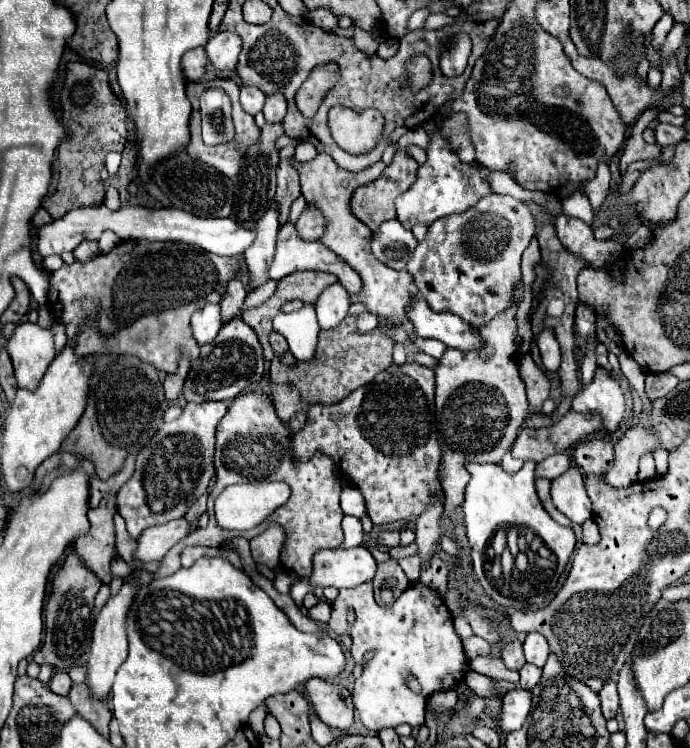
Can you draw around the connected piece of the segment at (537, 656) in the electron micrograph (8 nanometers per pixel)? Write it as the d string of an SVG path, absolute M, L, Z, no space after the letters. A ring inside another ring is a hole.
M529 633L523 641L523 649L525 649L525 657L529 663L543 667L549 655L549 643L541 633Z

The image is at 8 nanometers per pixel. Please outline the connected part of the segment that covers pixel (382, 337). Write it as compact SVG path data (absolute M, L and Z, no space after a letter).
M357 315L345 317L337 327L329 331L319 331L319 343L313 359L297 361L295 365L287 365L283 355L287 353L287 341L281 333L273 331L269 343L275 351L275 357L269 365L269 377L273 383L291 383L301 391L301 397L307 403L339 403L353 389L369 383L377 373L387 369L393 363L393 335L383 333L381 329L373 329L369 333L357 331Z

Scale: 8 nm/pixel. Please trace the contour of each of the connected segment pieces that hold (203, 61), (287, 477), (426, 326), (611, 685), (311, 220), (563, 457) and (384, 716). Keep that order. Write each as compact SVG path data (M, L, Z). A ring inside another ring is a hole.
M195 47L195 49L187 51L183 55L183 59L181 59L183 75L189 81L197 81L205 73L205 65L207 65L207 55L205 55L205 49L203 47Z
M249 391L241 393L233 399L229 405L225 417L217 425L217 445L215 445L215 483L209 493L207 513L209 513L209 525L205 529L197 529L183 541L179 541L161 561L159 571L163 571L161 577L171 575L173 571L181 569L181 553L185 547L201 545L201 547L217 547L225 537L233 537L235 533L225 531L217 525L213 515L213 501L217 495L233 485L243 483L247 479L267 479L267 481L283 481L291 487L291 497L285 505L281 505L277 511L273 511L267 517L267 523L277 523L285 531L285 543L281 551L281 565L283 569L307 577L311 569L313 553L319 549L333 549L341 547L343 543L343 529L341 529L341 507L339 507L339 493L341 483L335 469L335 463L329 455L317 451L309 461L301 463L291 451L291 431L289 427L277 417L275 407L271 399L263 391Z
M419 293L411 297L405 313L413 323L415 333L423 339L439 339L447 347L461 351L471 351L481 347L481 339L477 337L477 331L473 327L465 325L461 317L449 311L435 313Z
M609 681L603 685L603 689L599 691L599 699L601 699L601 711L605 719L613 719L617 715L619 709L619 695L617 695L617 683Z
M307 205L295 225L297 225L297 233L301 233L305 241L319 241L325 233L327 221L315 205Z
M555 453L551 457L547 457L545 461L537 463L537 469L535 469L535 475L537 477L543 477L543 479L549 479L553 481L555 477L563 475L571 465L571 457L567 453Z
M371 581L361 583L353 589L341 589L337 599L331 605L333 605L333 611L331 611L331 619L327 623L329 629L337 637L343 637L343 635L351 637L351 655L353 655L355 663L363 667L361 677L355 681L353 703L359 711L361 723L367 729L379 731L383 727L397 727L401 723L409 723L411 727L423 725L423 713L425 713L425 703L427 703L429 695L433 695L435 691L453 689L465 679L469 663L467 663L467 657L463 651L463 643L453 629L453 615L449 613L447 605L443 605L443 599L439 597L439 593L435 589L423 585L421 581L411 581L409 587L399 597L399 601L395 601L391 607L381 607L375 603ZM369 649L375 651L375 657L371 661L363 661L363 655ZM409 675L413 675L421 683L423 691L419 695L407 687Z

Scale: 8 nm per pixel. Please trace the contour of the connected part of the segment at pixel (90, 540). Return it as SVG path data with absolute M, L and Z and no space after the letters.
M113 493L105 495L99 507L87 511L87 519L91 523L91 529L81 535L73 549L85 565L103 581L111 583L111 559L115 555L115 525L113 515L117 513L117 499Z

